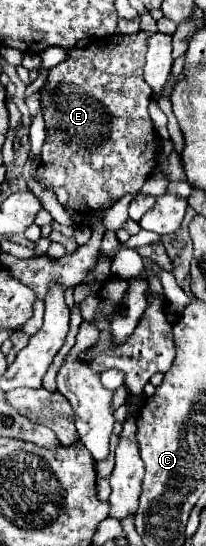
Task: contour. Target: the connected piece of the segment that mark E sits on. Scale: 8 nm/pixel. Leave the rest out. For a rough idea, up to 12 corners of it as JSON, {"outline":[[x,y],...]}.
{"outline":[[148,33],[70,51],[42,87],[66,213],[136,197],[162,139]]}

